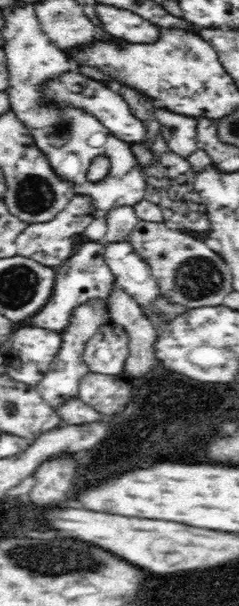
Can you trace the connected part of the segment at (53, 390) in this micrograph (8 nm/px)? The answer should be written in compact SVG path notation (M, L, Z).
M92 300L92 302L88 302L88 304L80 304L80 306L76 307L72 312L68 328L60 332L63 341L62 344L60 344L60 350L58 350L58 354L56 358L54 358L50 370L46 372L44 378L35 386L40 396L44 399L44 402L49 404L54 411L56 411L56 408L62 406L64 402L78 397L80 379L86 376L90 371L83 359L85 344L103 324L109 321L106 302L104 302L104 300Z

